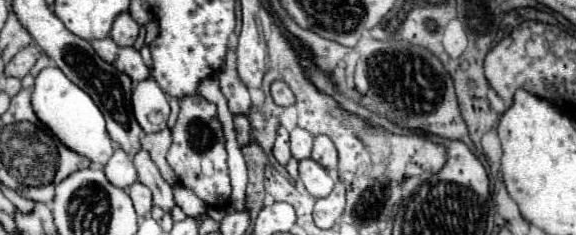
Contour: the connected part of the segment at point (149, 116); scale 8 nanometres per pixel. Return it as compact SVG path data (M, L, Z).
M152 77L134 85L132 107L136 121L140 123L144 133L156 133L166 129L166 121L170 115L168 95L158 87Z

